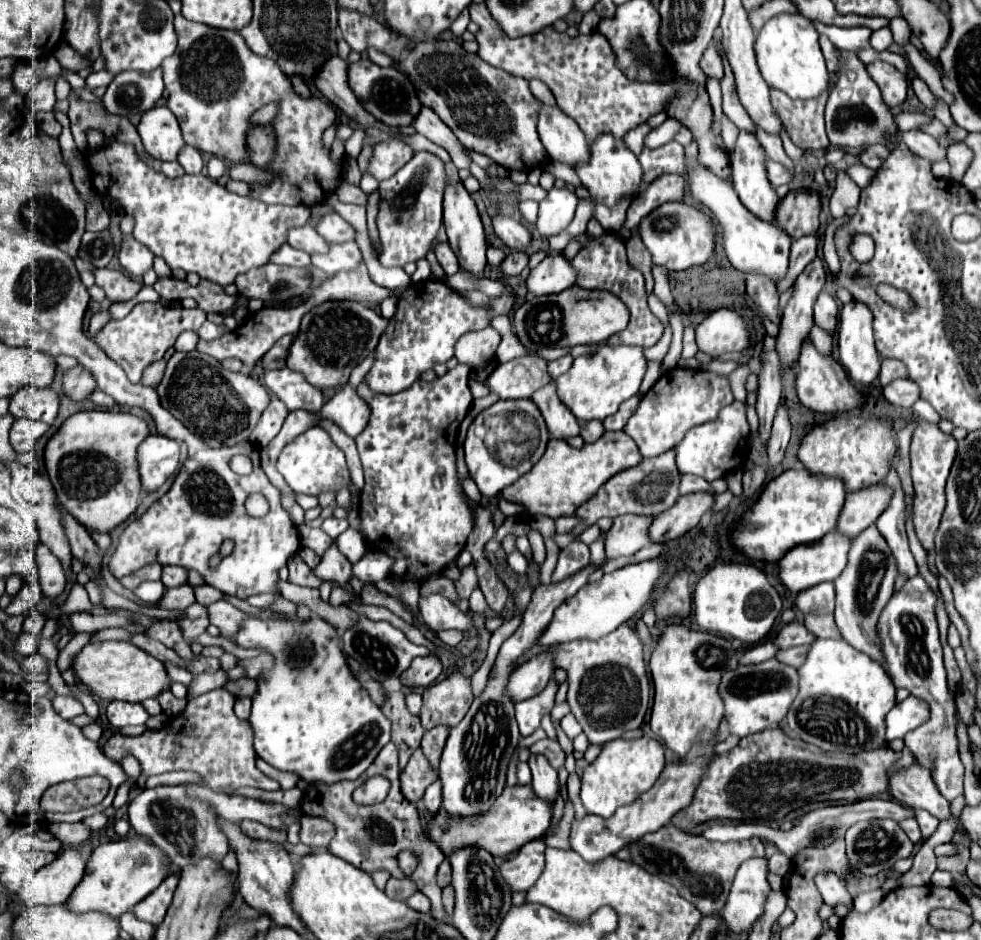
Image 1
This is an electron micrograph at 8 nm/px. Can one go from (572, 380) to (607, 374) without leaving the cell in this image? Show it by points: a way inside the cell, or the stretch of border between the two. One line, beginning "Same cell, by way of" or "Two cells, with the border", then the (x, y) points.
Same cell, by way of (590, 372)

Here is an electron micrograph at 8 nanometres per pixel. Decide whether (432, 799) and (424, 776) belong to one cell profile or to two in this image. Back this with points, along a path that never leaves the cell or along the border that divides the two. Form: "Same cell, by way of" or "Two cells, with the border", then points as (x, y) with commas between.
Two cells, with the border (423, 800), (425, 791), (438, 780)

